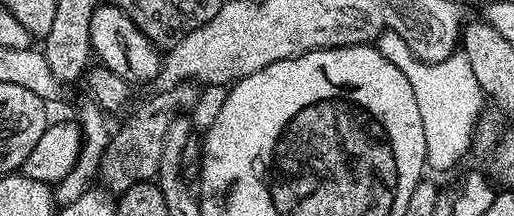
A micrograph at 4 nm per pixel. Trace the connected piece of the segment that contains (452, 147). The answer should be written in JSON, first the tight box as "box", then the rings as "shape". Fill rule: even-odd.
{"box":[376,33,484,170],"shape":[[[382,33],[376,39],[376,48],[388,63],[396,63],[404,71],[404,79],[412,86],[416,95],[416,107],[420,107],[420,123],[424,123],[426,163],[432,170],[450,169],[470,149],[478,116],[482,113],[484,94],[476,75],[472,75],[472,63],[464,51],[456,51],[446,61],[420,61],[418,56],[395,33]]]}

